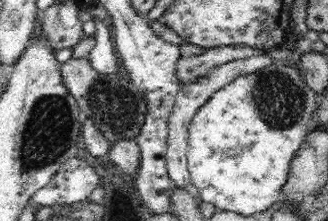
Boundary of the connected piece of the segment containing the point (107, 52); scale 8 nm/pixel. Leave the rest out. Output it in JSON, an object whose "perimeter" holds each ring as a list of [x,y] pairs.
{"perimeter":[[[98,18],[93,21],[96,26],[96,44],[88,56],[89,64],[101,74],[119,73],[108,23]]]}

